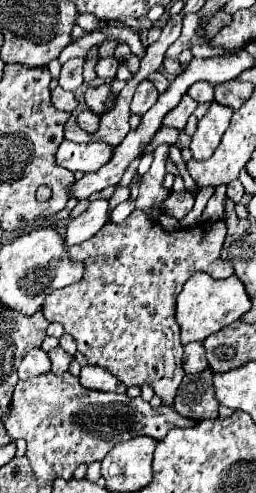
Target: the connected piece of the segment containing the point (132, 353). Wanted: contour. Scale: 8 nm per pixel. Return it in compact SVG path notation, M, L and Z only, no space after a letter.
M134 210L122 224L106 222L90 240L68 248L70 258L84 264L84 278L46 296L42 314L48 322L62 324L66 334L74 336L78 352L88 358L88 364L108 370L126 386L142 386L144 382L150 382L162 404L170 406L184 376L180 326L174 318L176 296L194 272L206 272L212 278L228 278L234 274L232 266L220 258L224 236L226 224L222 220L164 232L158 222L152 222L144 212Z

